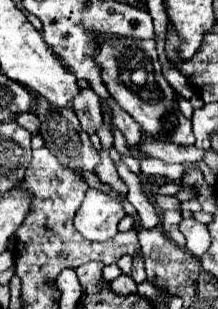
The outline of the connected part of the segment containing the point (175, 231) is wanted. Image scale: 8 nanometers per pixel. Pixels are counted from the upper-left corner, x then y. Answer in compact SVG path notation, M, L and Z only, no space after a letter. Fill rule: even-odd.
M167 210L167 212L163 214L163 230L165 230L165 234L167 234L169 240L173 240L177 246L185 248L185 236L183 236L181 230L179 230L181 220L183 220L181 212L177 212L177 210Z

